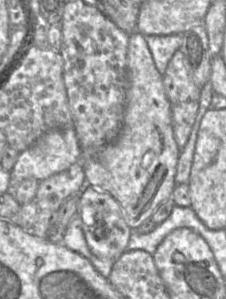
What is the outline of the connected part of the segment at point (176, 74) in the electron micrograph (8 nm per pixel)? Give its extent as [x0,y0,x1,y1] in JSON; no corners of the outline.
[163,49,201,150]

